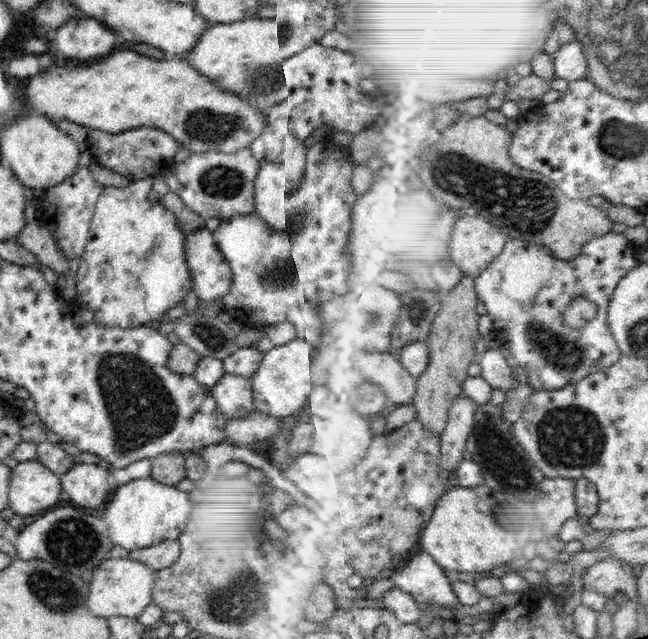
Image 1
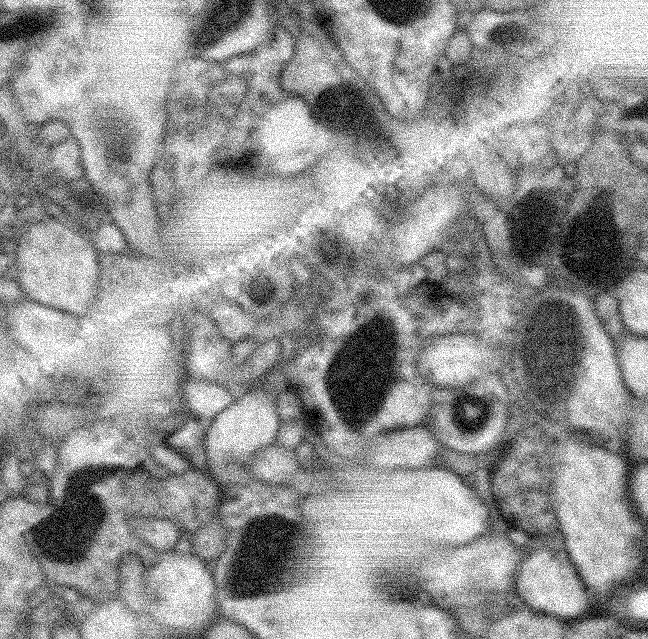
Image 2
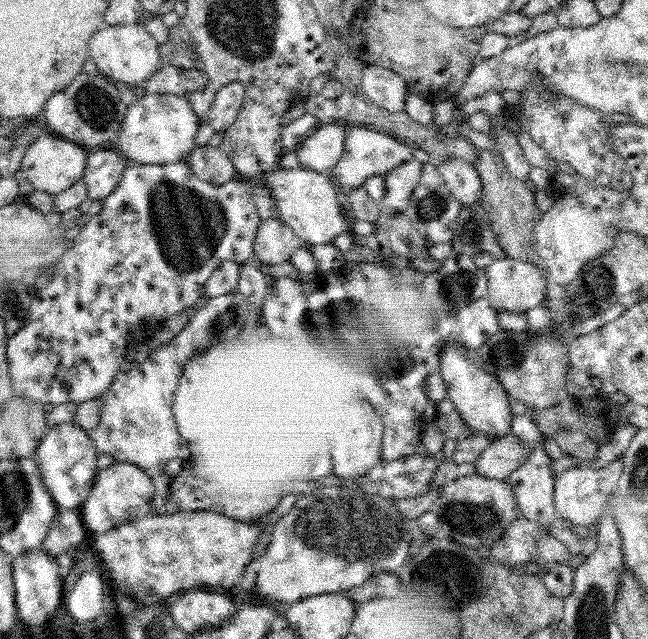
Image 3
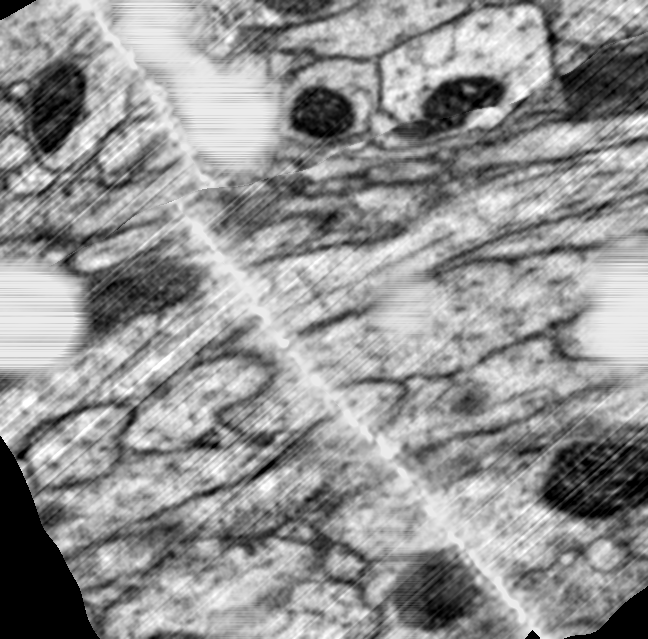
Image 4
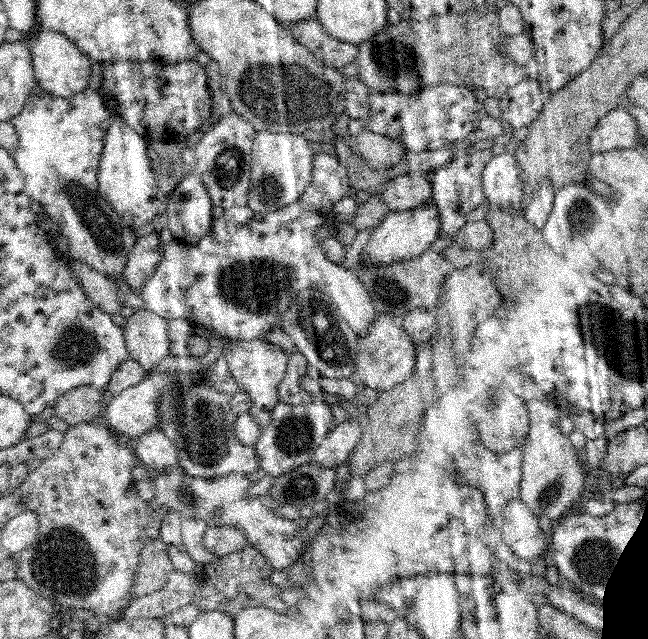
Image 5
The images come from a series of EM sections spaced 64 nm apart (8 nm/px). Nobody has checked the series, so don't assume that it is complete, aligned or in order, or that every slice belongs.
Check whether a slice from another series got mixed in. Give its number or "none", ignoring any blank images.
4

